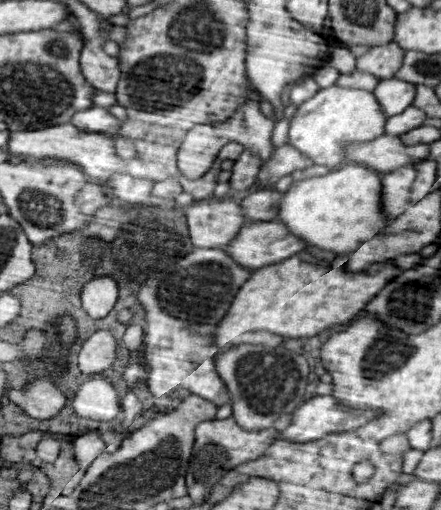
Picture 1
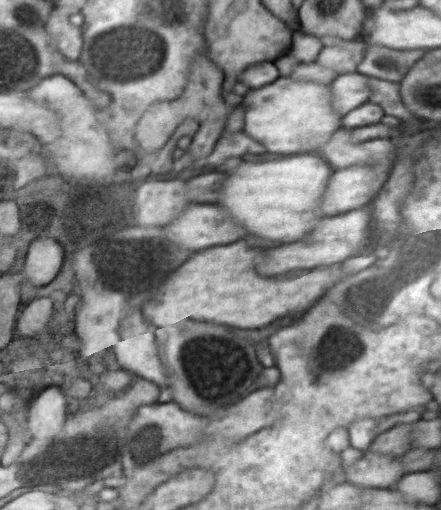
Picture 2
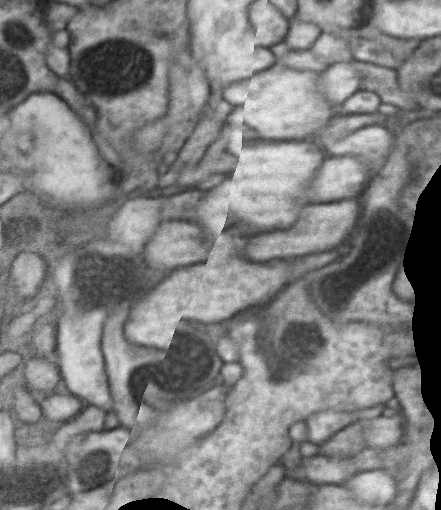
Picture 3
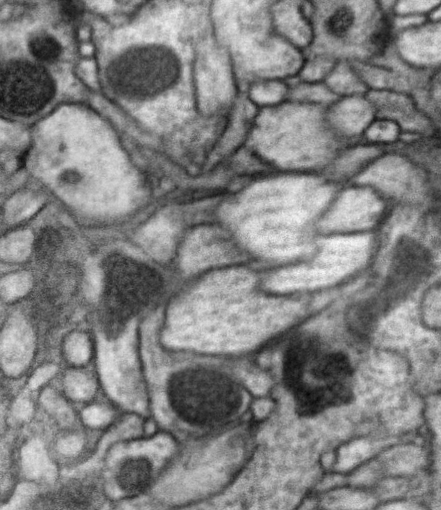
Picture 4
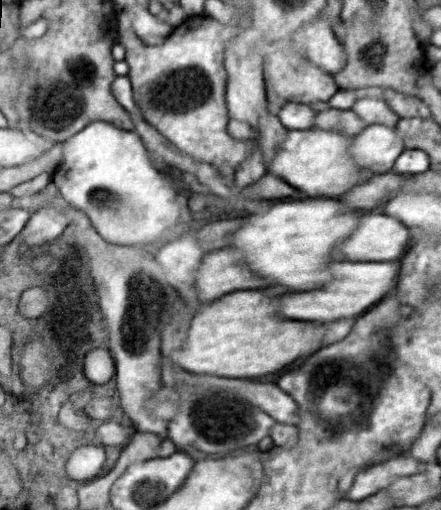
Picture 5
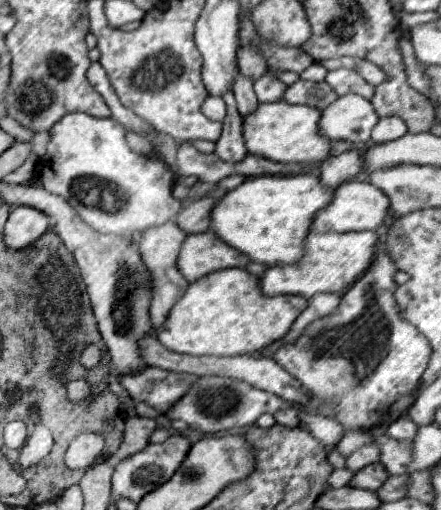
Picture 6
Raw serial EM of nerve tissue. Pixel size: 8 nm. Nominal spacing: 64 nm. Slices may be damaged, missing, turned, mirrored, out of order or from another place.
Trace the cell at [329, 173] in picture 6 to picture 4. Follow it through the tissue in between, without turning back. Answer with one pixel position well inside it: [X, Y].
[352, 160]

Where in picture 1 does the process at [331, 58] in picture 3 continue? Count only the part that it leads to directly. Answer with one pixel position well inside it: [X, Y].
[383, 62]

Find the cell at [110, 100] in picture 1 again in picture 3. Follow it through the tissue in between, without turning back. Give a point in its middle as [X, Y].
[67, 91]

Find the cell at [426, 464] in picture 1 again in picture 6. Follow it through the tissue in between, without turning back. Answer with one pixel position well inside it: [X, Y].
[338, 500]

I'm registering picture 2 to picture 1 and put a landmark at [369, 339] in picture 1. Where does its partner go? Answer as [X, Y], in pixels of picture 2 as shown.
[319, 336]

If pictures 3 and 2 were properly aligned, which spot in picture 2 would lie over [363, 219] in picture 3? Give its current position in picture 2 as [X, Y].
[369, 232]

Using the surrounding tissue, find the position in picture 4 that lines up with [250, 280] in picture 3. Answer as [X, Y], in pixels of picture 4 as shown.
[276, 313]

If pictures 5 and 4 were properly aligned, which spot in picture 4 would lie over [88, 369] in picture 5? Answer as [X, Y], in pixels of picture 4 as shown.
[66, 352]

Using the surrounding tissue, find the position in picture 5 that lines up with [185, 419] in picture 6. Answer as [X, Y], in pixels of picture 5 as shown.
[187, 438]

